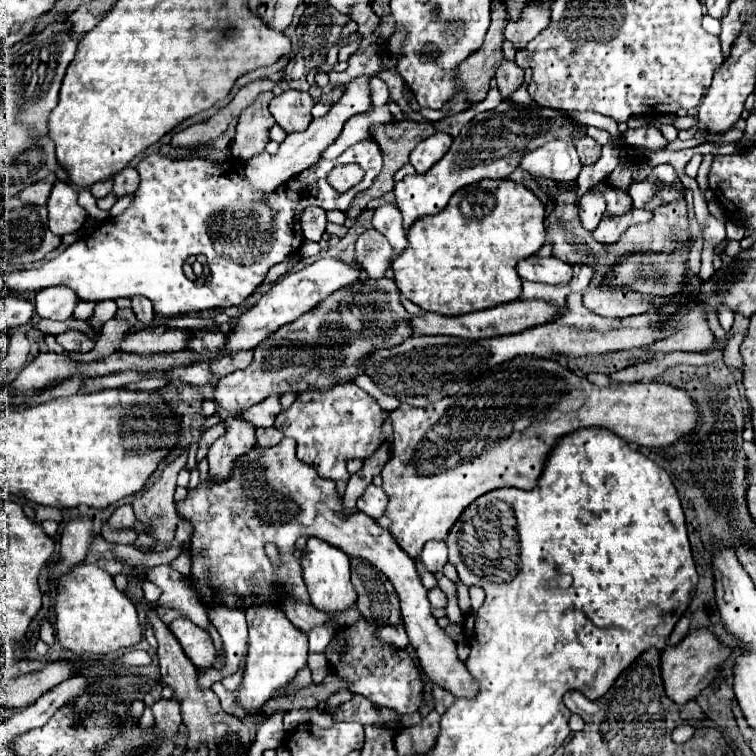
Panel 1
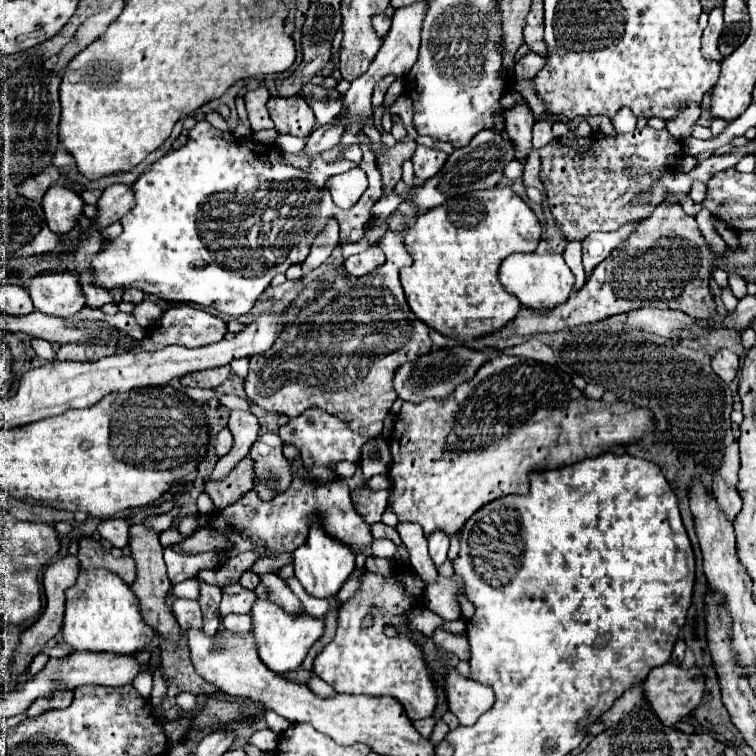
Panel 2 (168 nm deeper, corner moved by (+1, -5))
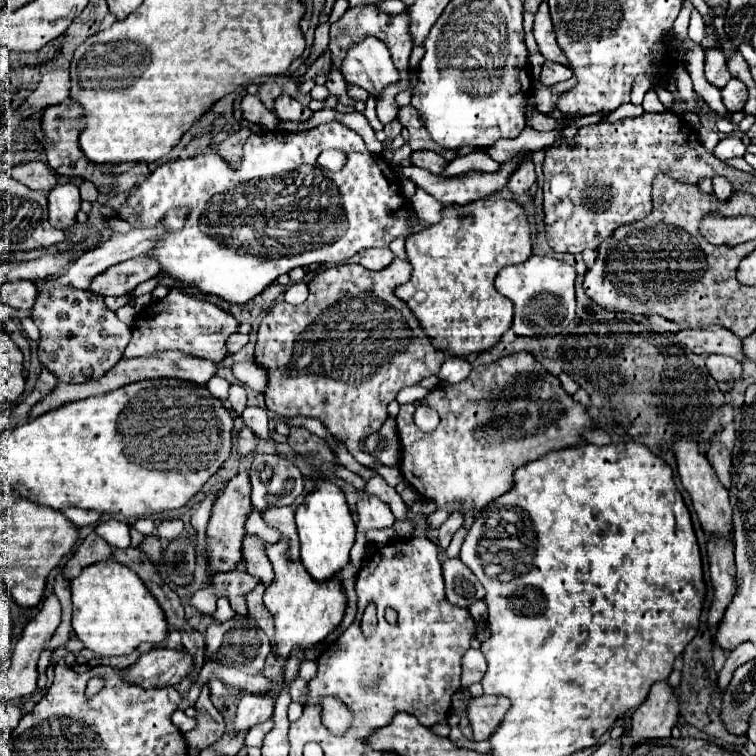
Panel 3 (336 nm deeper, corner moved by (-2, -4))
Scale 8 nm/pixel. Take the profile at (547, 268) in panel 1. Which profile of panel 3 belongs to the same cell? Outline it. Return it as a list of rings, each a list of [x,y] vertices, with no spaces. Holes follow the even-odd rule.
[[[531,256],[521,264],[505,266],[495,278],[495,288],[515,304],[511,330],[519,336],[561,334],[575,318],[575,276],[573,266],[549,256]]]

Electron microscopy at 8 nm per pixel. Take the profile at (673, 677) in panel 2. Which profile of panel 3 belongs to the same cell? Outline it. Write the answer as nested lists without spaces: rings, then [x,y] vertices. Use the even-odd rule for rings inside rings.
[[[663,680],[651,686],[645,702],[633,710],[629,738],[623,738],[623,744],[631,748],[637,740],[649,738],[667,738],[671,736],[673,726],[679,720],[679,698],[675,688]]]

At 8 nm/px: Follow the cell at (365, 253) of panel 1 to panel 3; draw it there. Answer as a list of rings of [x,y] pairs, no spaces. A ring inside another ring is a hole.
[[[369,248],[369,250],[363,250],[363,252],[361,252],[359,264],[361,264],[363,268],[367,268],[367,270],[377,272],[377,270],[387,268],[393,258],[395,258],[395,256],[393,256],[393,252],[391,252],[389,248]]]

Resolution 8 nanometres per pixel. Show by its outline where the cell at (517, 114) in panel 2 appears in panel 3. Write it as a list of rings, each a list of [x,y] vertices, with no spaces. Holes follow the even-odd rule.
[[[525,152],[525,156],[521,158],[517,170],[511,174],[507,186],[509,186],[509,190],[513,190],[515,194],[521,194],[521,192],[527,192],[533,182],[535,182],[535,166],[533,166],[531,156]]]

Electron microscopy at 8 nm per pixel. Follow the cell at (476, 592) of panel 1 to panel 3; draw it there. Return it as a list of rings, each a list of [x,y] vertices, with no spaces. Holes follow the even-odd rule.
[[[478,600],[477,602],[471,604],[468,611],[475,622],[486,622],[488,611],[486,604],[482,600]]]

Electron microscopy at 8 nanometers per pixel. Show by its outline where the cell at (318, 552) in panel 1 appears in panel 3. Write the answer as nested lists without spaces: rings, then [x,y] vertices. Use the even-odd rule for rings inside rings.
[[[317,480],[317,488],[295,510],[295,522],[301,540],[301,564],[313,580],[327,582],[349,564],[349,550],[355,544],[355,524],[343,492],[335,484]]]

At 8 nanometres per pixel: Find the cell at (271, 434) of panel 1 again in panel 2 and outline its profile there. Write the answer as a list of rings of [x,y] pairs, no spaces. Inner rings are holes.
[[[264,433],[252,445],[250,457],[254,461],[254,489],[262,501],[270,501],[276,493],[284,493],[292,483],[292,469],[282,455],[282,441],[276,433]]]

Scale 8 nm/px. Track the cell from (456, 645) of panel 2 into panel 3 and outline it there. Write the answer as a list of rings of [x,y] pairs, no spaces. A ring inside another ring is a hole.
[[[469,648],[465,654],[463,654],[463,672],[461,672],[461,684],[467,688],[471,682],[477,682],[483,678],[485,674],[485,656],[481,650],[475,650],[475,648]]]

